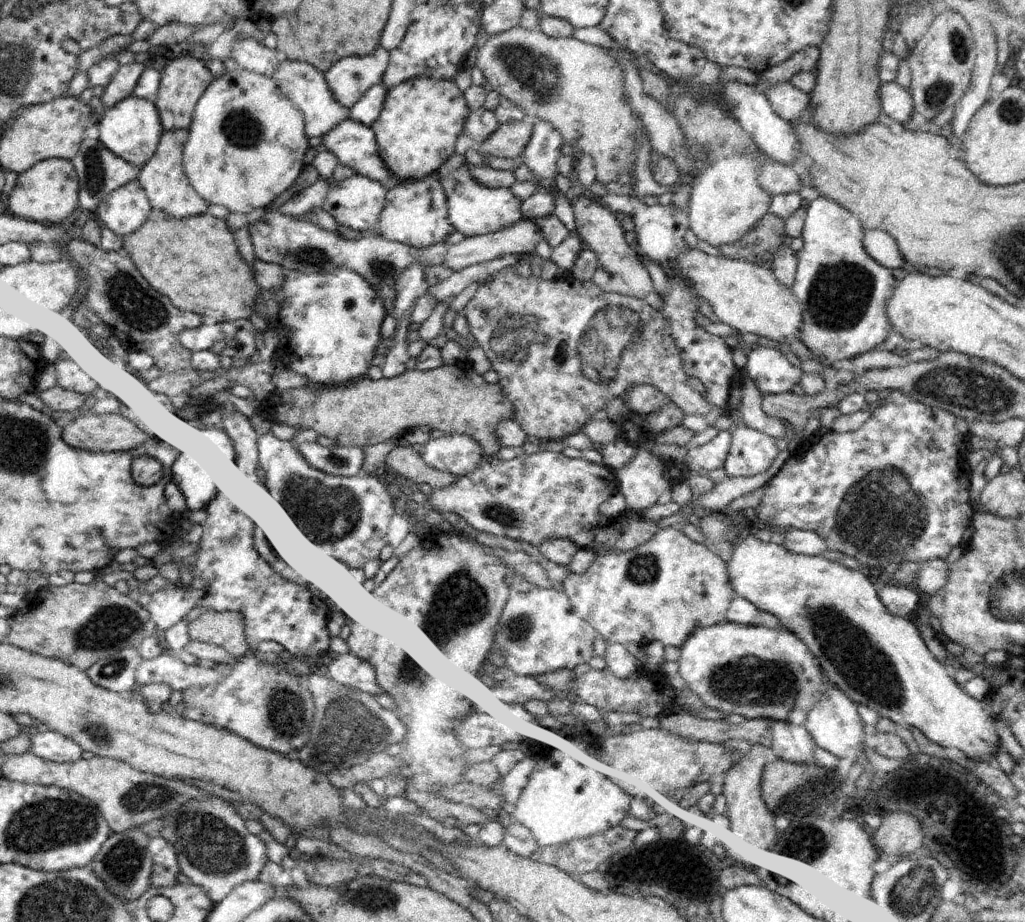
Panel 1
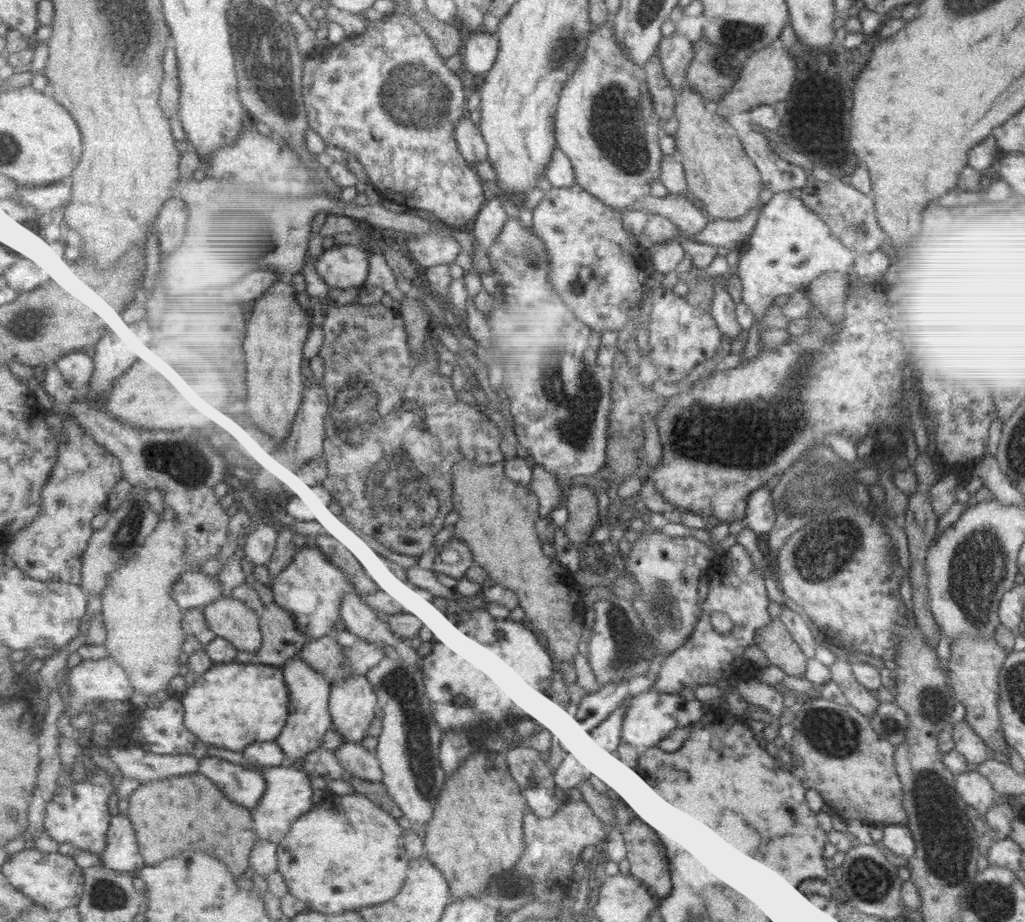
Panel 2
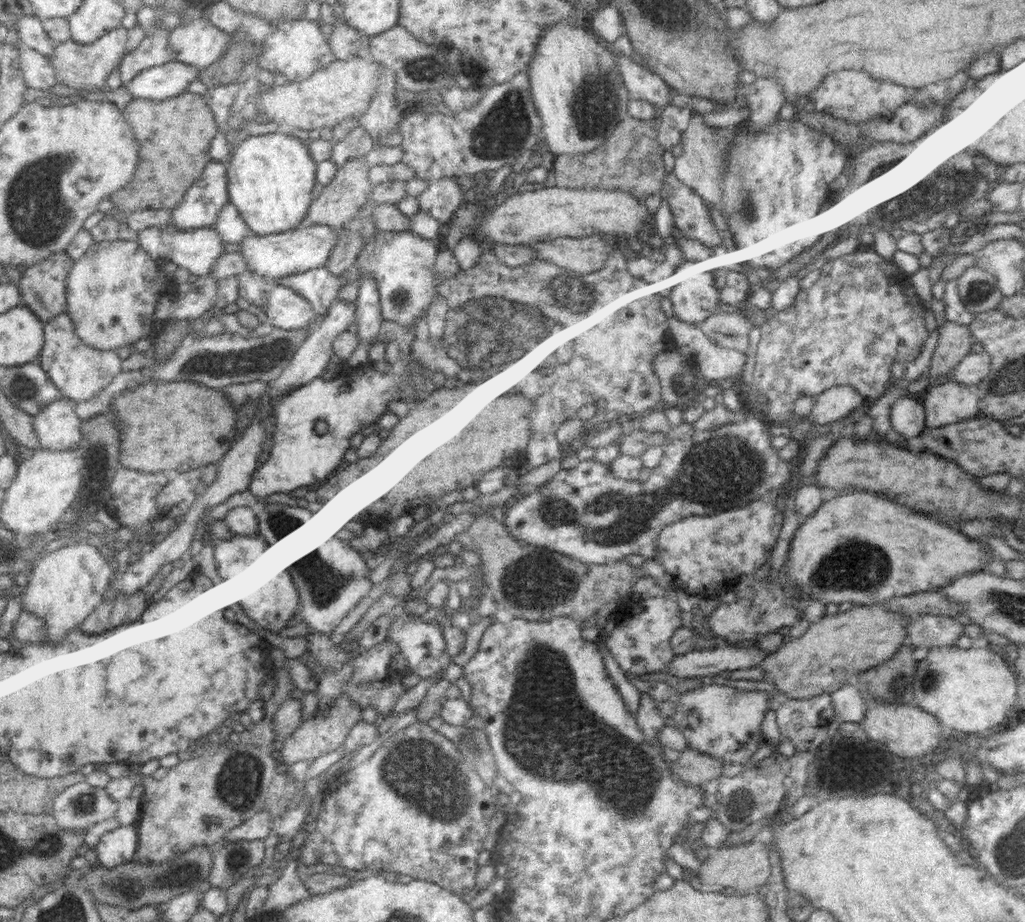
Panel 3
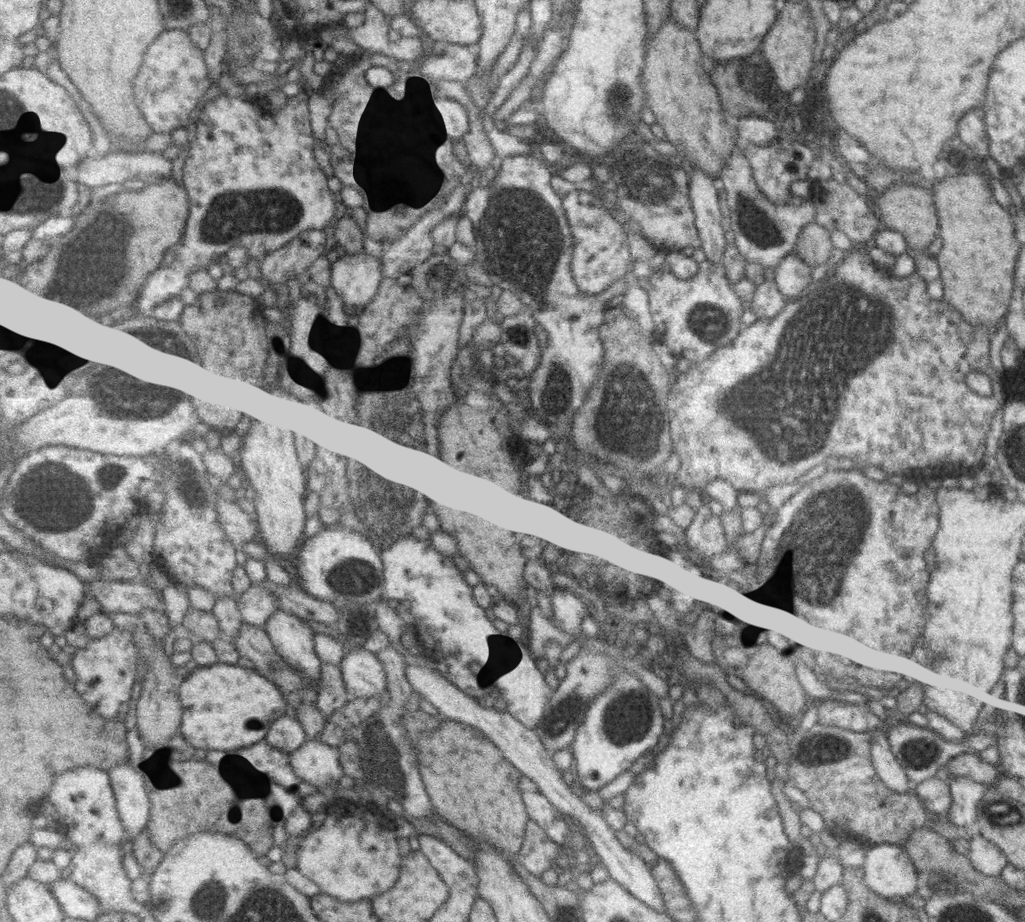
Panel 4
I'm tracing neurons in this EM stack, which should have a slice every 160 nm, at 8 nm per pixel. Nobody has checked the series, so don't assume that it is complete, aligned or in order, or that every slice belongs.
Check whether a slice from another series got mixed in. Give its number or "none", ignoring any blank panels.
none

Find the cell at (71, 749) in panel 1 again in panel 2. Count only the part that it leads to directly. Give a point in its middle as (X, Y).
(969, 744)

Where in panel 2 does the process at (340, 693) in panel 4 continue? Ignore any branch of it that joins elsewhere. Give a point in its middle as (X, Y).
(362, 656)

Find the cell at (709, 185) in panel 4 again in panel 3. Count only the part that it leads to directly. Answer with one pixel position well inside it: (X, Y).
(707, 663)

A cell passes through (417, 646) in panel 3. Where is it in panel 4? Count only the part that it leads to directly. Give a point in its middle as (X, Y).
(705, 537)

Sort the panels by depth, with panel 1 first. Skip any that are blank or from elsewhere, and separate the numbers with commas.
1, 2, 3, 4

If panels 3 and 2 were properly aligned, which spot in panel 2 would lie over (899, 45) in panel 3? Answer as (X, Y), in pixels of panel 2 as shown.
(126, 47)

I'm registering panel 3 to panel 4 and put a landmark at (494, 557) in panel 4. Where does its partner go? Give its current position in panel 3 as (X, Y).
(438, 459)

